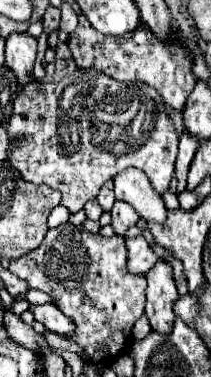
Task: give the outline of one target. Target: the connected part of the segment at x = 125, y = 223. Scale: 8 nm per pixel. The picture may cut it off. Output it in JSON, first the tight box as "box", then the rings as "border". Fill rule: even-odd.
{"box":[111,201,139,235],"border":[[[117,201],[111,209],[111,217],[113,217],[113,231],[115,235],[125,235],[125,231],[135,225],[139,221],[139,215],[133,211],[133,207],[129,207],[129,203],[125,201]]]}

